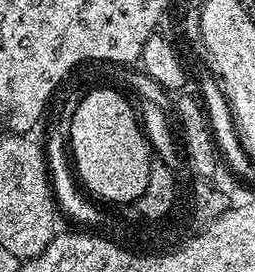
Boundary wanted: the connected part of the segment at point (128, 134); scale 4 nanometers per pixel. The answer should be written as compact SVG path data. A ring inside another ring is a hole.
M91 89L79 105L74 106L75 114L69 124L71 130L70 156L73 158L73 169L78 180L84 186L88 185L99 197L107 201L133 202L145 191L149 183L150 173L153 170L153 153L149 142L141 128L140 118L136 110L115 89Z

